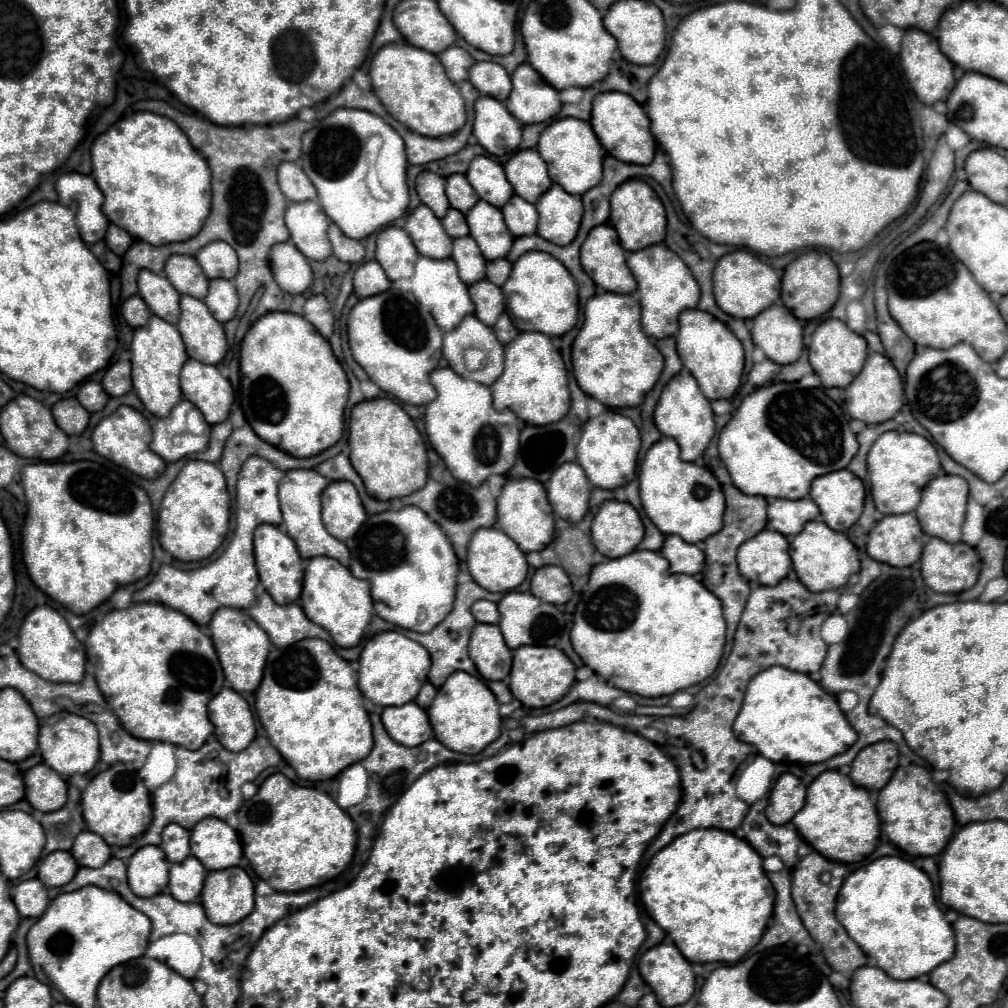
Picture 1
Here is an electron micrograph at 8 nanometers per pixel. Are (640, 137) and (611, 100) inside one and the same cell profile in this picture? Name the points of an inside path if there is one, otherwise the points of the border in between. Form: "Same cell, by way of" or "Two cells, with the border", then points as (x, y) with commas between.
Same cell, by way of (623, 120), (620, 110)

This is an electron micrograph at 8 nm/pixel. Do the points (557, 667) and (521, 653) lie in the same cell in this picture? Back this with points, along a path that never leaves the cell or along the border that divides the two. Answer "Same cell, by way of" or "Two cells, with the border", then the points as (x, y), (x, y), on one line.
Same cell, by way of (546, 652)

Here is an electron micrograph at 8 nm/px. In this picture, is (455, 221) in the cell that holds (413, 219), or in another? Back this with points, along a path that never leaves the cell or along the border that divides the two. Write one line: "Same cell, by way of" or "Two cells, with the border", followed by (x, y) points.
Two cells, with the border (441, 220), (442, 225), (444, 226), (444, 231), (446, 231), (446, 233), (448, 233), (450, 237), (453, 237), (453, 240)

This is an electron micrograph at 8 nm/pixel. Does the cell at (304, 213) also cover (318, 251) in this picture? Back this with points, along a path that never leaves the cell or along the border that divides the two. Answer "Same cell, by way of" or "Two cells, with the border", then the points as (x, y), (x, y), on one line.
Same cell, by way of (310, 231)

